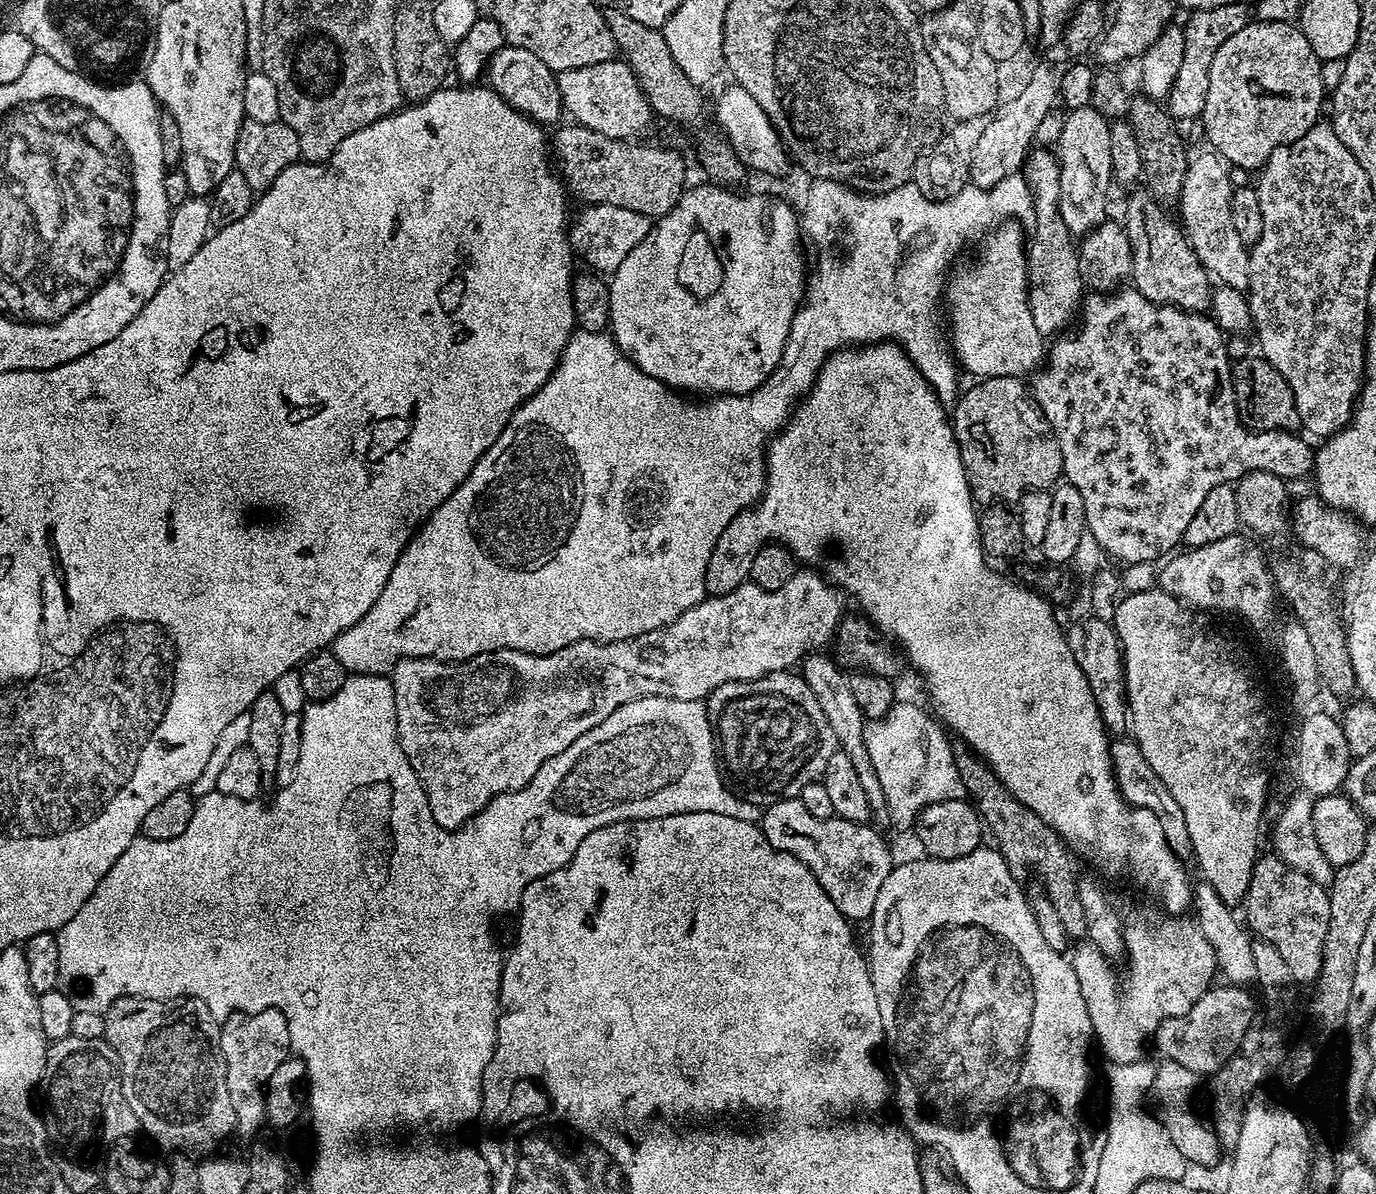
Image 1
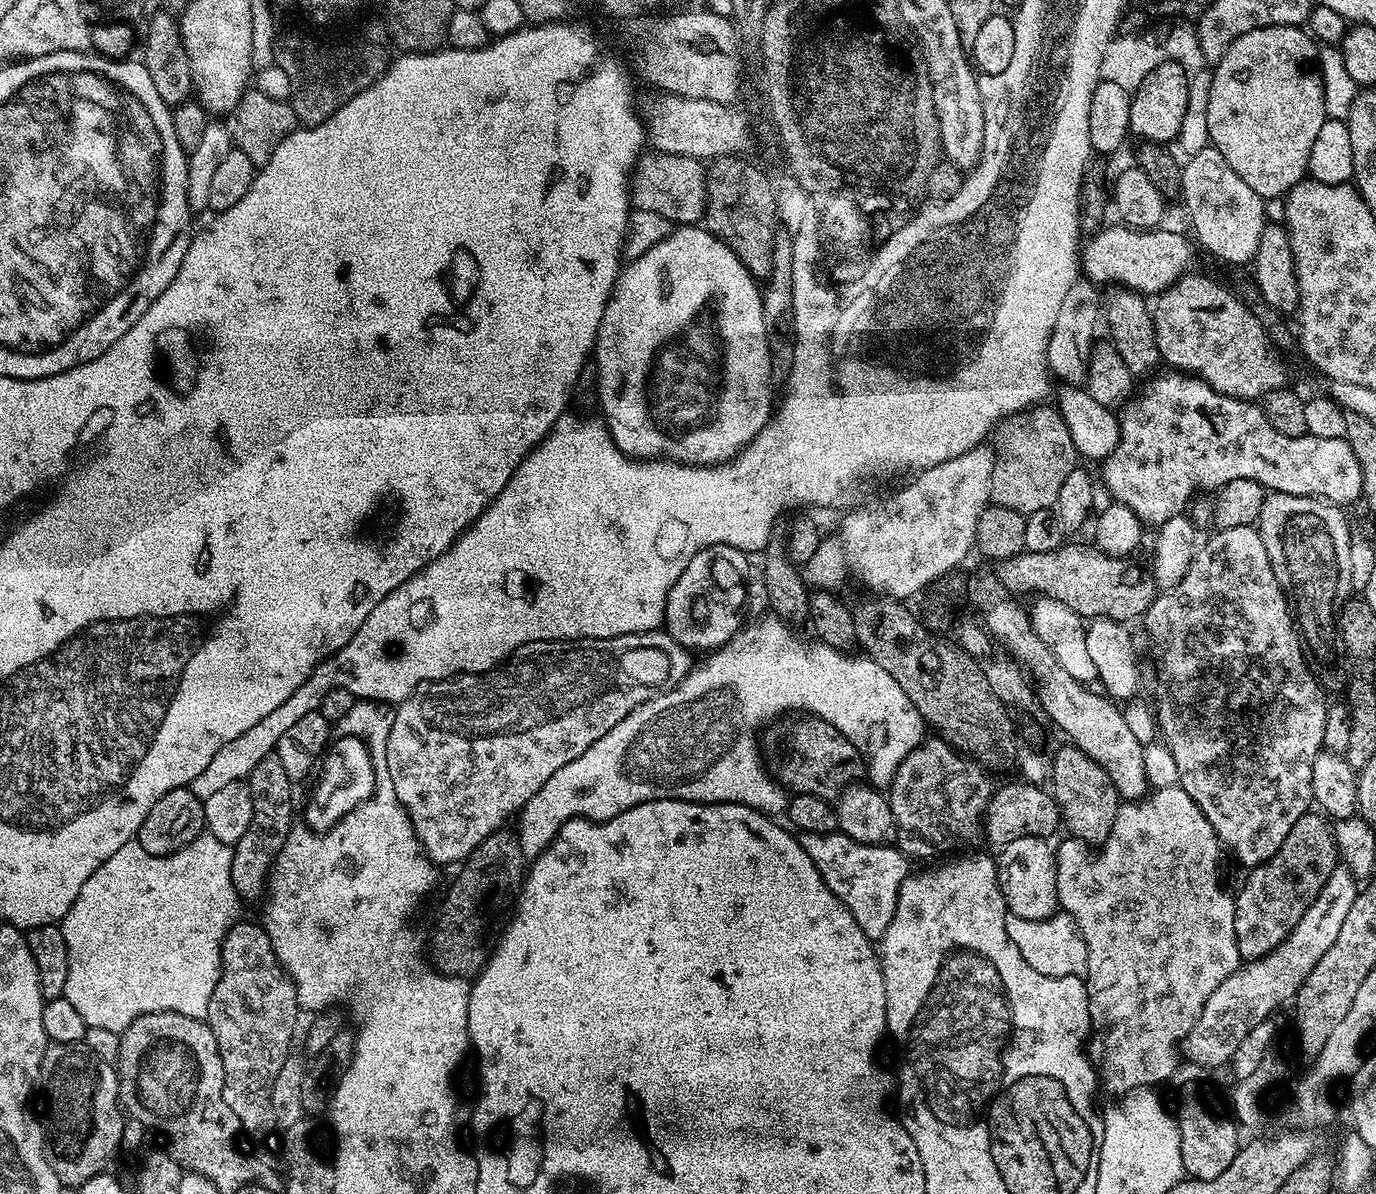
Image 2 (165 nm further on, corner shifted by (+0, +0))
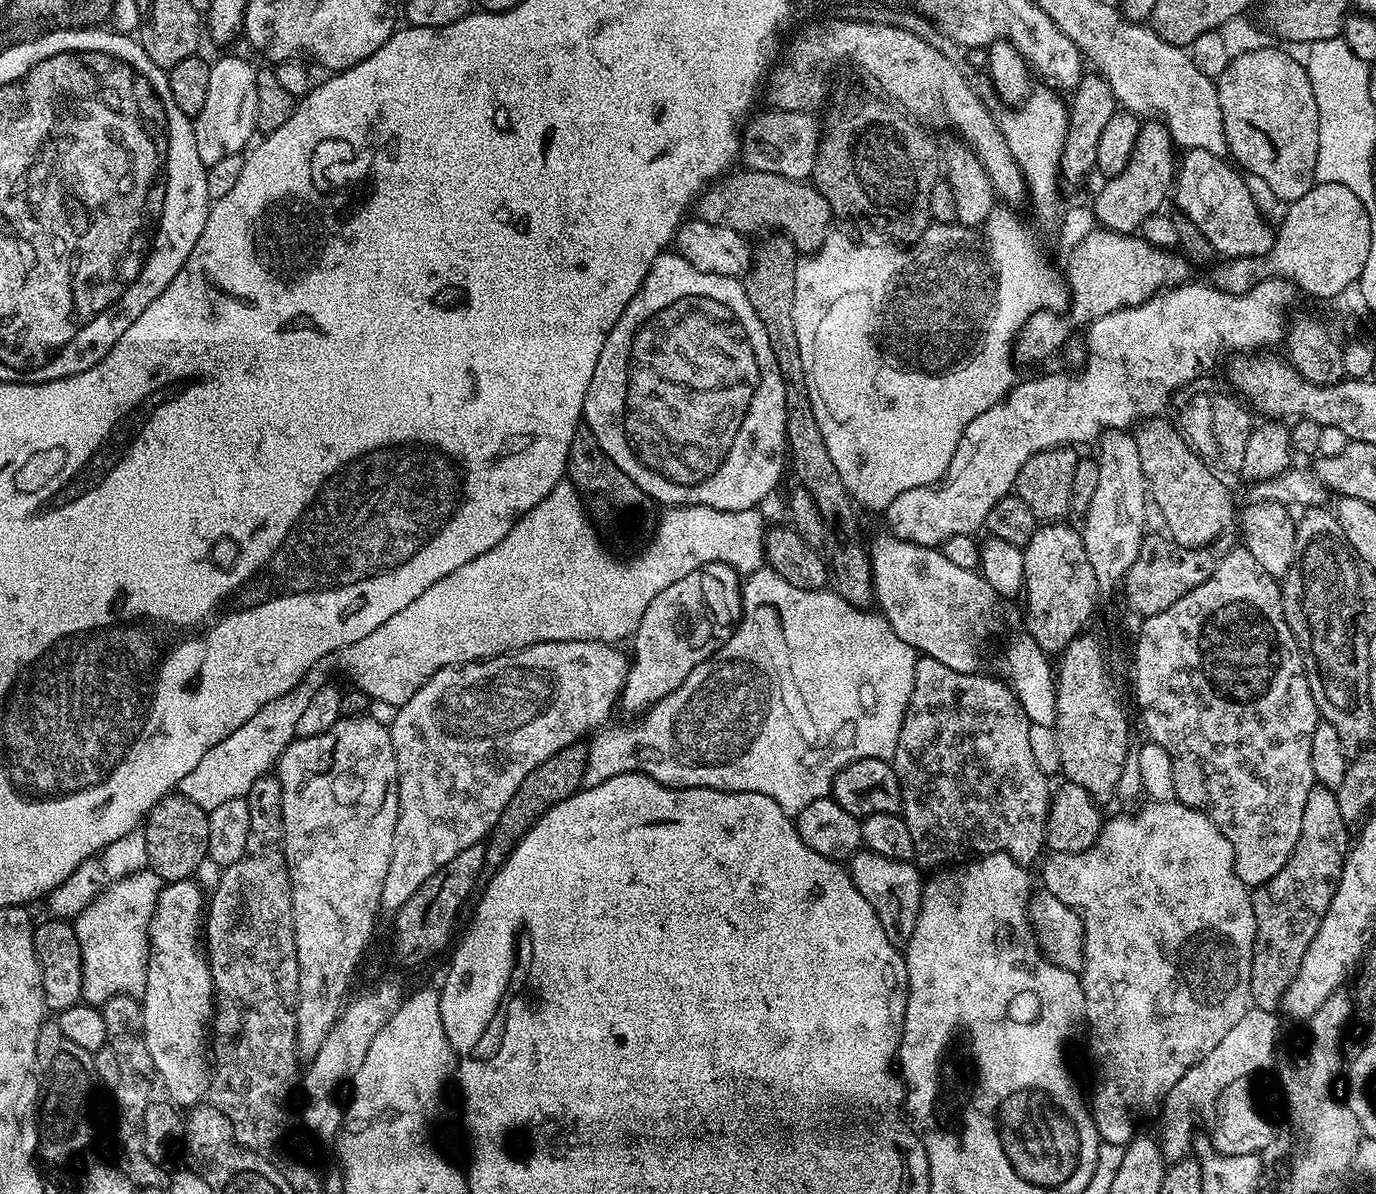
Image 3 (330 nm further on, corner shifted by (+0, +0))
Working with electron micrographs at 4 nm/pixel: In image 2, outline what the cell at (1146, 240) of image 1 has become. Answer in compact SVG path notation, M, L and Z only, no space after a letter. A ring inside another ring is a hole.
M1191 270L1179 277L1170 287L1155 297L1152 312L1153 326L1156 327L1157 350L1160 360L1173 369L1199 376L1214 390L1239 400L1259 401L1268 392L1285 387L1289 383L1284 364L1272 353L1268 345L1269 333L1260 319L1252 313L1251 307L1243 304L1228 288L1223 288L1208 276L1199 276Z

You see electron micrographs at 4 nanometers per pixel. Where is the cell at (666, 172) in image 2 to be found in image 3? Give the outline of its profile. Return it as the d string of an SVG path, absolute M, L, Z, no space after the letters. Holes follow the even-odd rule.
M733 171L709 184L696 197L695 215L714 226L726 226L735 232L785 236L800 254L811 254L822 246L832 227L832 207L816 187L769 172L743 171Z

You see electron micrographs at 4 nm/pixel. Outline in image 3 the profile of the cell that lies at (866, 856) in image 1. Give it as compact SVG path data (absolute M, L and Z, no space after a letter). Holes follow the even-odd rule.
M861 850L850 861L850 875L854 886L874 906L874 914L878 914L878 922L882 922L882 930L886 930L886 938L898 949L908 947L914 934L914 926L918 922L920 903L924 893L921 869L907 860L891 860L882 854L874 854Z

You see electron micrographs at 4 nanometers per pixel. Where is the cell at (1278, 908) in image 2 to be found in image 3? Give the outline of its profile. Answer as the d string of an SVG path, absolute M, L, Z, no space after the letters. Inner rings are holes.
M1323 786L1312 787L1302 814L1302 830L1286 866L1251 893L1256 941L1250 962L1250 1000L1255 1007L1275 1013L1290 982L1294 982L1306 948L1314 942L1318 926L1326 918L1338 878L1342 878L1344 857L1350 849L1347 828L1342 814L1338 814L1335 791Z

